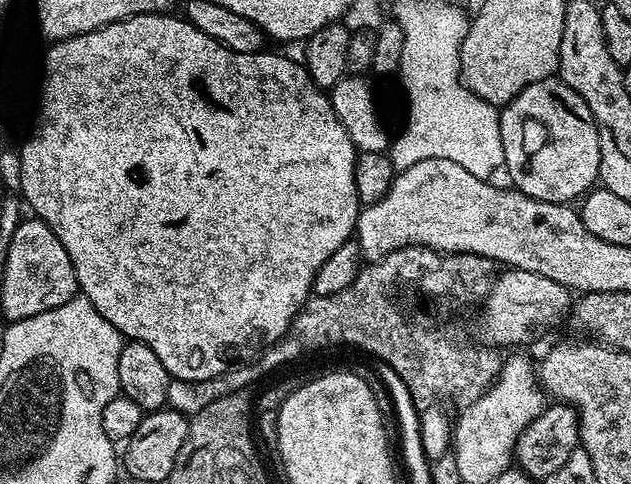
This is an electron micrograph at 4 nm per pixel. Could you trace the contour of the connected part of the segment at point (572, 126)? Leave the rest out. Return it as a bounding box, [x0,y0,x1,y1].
[500,79,600,205]

